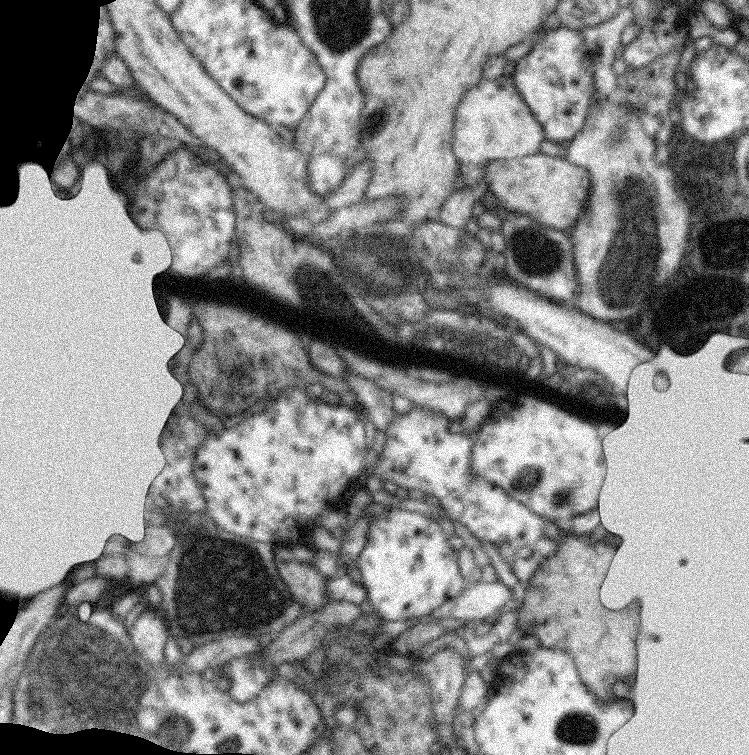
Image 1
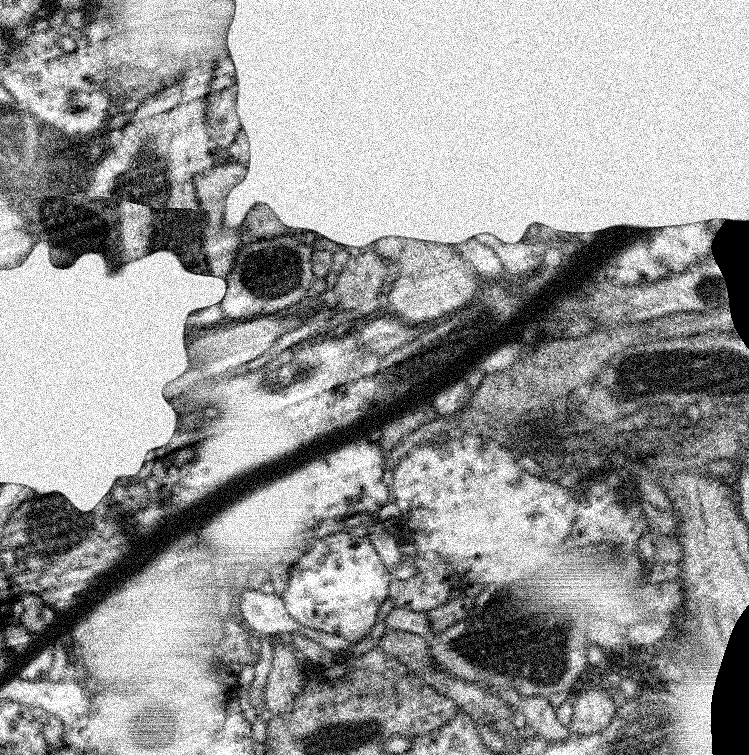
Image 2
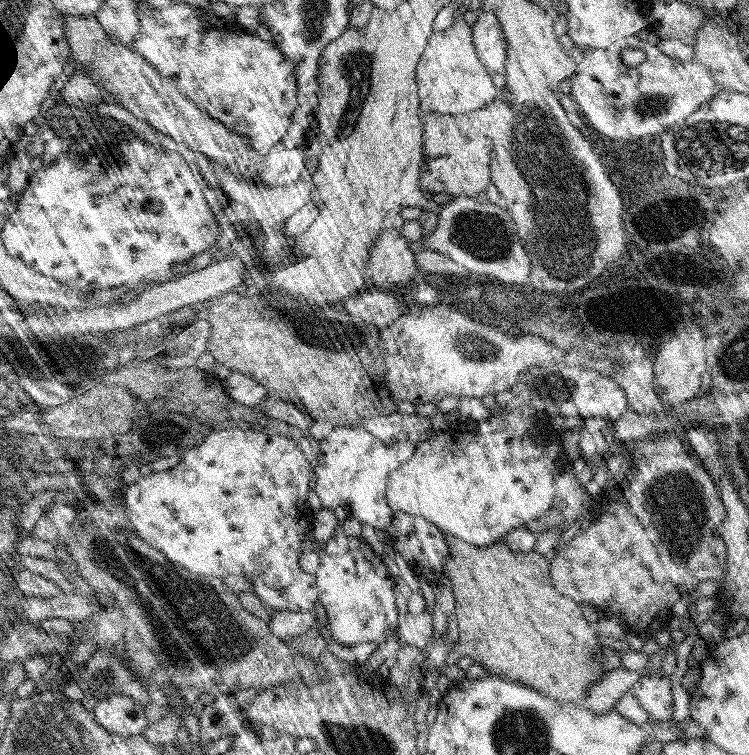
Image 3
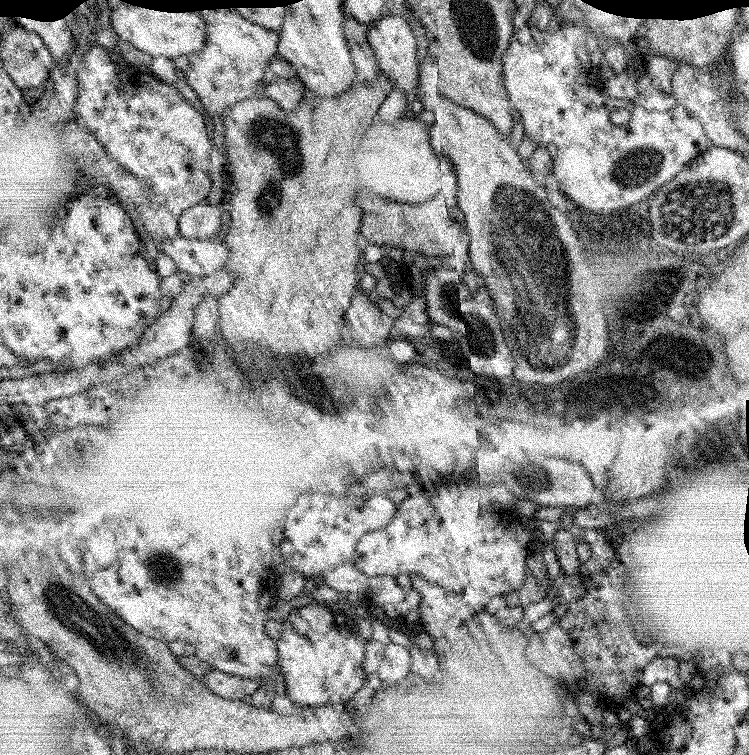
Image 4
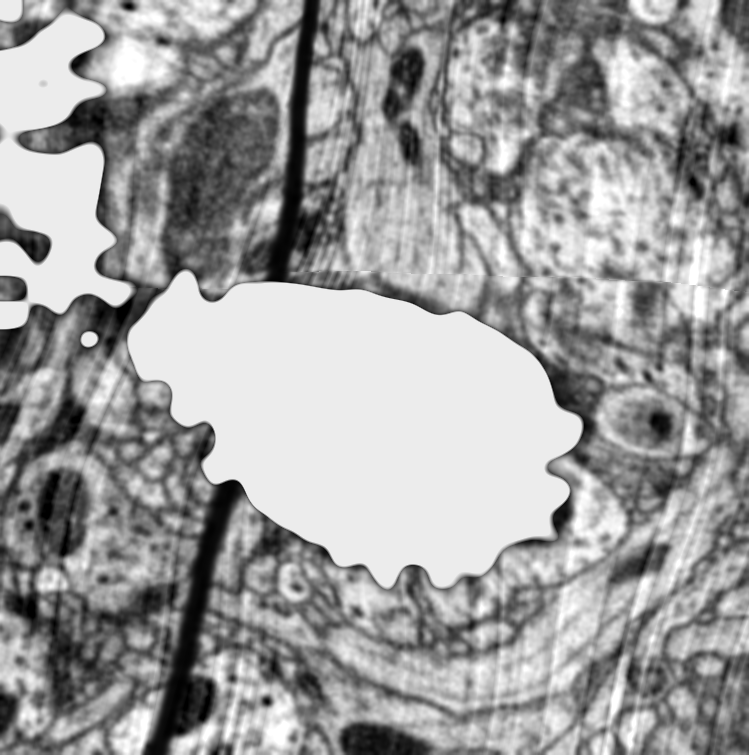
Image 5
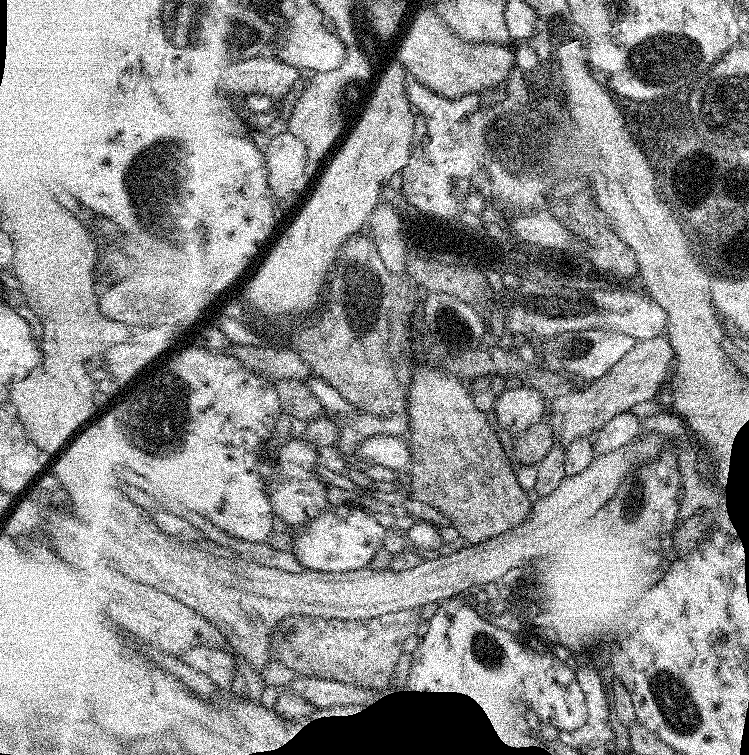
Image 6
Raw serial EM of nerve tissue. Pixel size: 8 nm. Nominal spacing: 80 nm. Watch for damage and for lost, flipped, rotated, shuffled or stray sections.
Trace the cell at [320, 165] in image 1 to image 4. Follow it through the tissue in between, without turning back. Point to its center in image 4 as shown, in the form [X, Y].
[201, 222]

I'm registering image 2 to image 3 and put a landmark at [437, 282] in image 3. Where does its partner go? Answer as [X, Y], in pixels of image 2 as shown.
[311, 321]

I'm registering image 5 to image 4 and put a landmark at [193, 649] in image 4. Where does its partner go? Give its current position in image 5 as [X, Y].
[510, 596]

